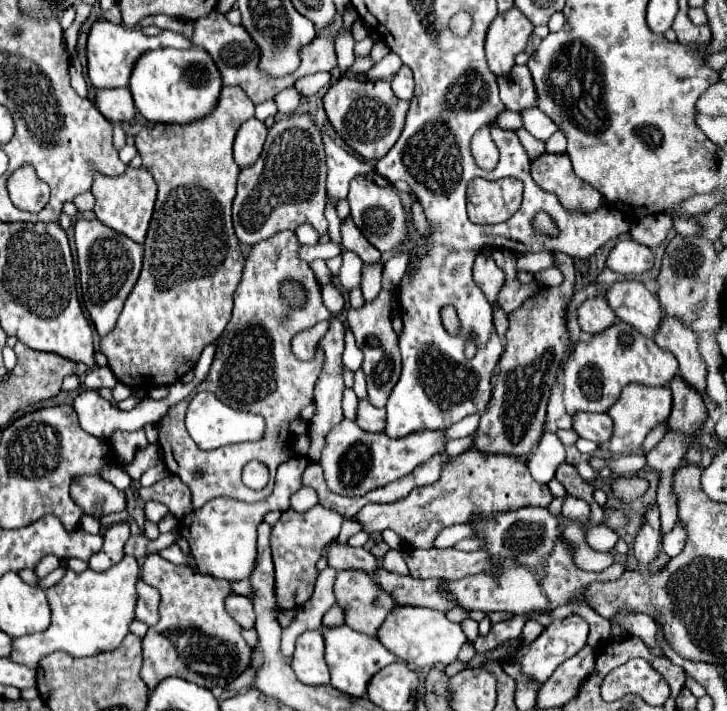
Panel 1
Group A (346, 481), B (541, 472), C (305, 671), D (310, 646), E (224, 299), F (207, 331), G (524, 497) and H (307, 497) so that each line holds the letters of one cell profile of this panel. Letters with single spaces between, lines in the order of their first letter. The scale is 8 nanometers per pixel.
A
B
C D
E F
G
H

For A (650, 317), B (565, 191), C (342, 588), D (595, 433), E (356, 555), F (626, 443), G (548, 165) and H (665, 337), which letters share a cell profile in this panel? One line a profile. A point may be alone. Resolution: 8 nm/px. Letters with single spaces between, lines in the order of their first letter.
A
B G
C
D
E
F
H

